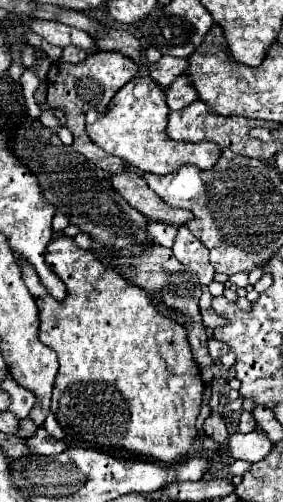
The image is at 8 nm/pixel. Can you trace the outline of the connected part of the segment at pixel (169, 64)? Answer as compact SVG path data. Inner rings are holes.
M162 56L156 64L150 64L150 76L164 88L168 88L178 76L188 72L188 60L186 58L172 58Z

